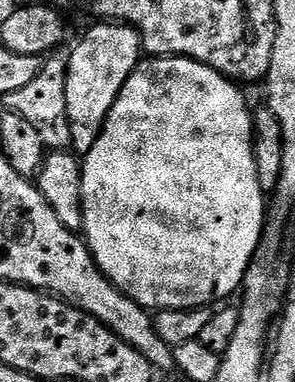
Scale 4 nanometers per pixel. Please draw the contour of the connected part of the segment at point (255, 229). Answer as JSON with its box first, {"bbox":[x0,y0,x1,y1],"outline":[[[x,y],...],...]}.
{"bbox":[82,57,265,313],"outline":[[[147,57],[140,62],[135,71],[129,77],[129,81],[125,81],[125,85],[121,89],[121,93],[117,97],[117,101],[113,105],[113,109],[109,113],[109,117],[103,126],[101,137],[97,137],[97,145],[93,145],[93,149],[82,160],[83,165],[83,229],[82,234],[85,236],[85,242],[92,255],[95,257],[95,264],[99,266],[99,272],[117,287],[121,293],[125,293],[133,301],[137,301],[137,305],[146,307],[148,311],[154,313],[164,311],[165,309],[193,309],[194,307],[205,307],[214,304],[214,299],[223,299],[219,301],[227,301],[231,294],[238,292],[243,286],[243,278],[247,272],[247,267],[251,264],[253,253],[259,244],[259,238],[263,236],[263,221],[265,218],[265,193],[261,189],[261,185],[257,181],[257,165],[255,164],[255,125],[253,122],[252,108],[247,108],[247,99],[242,95],[240,84],[232,81],[219,71],[207,67],[203,63],[199,63],[195,59],[184,59],[182,57]]]}

